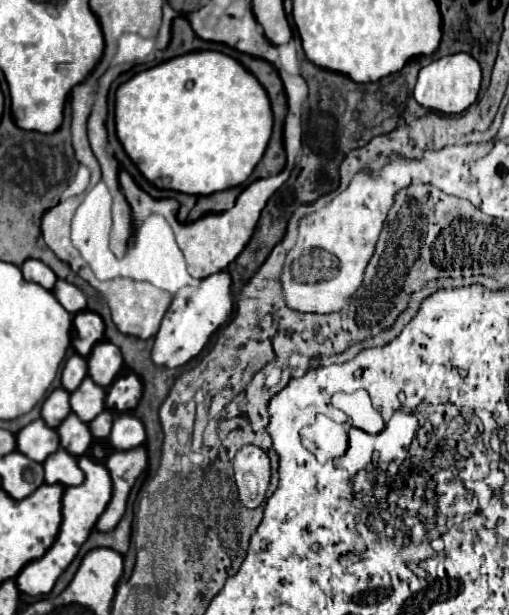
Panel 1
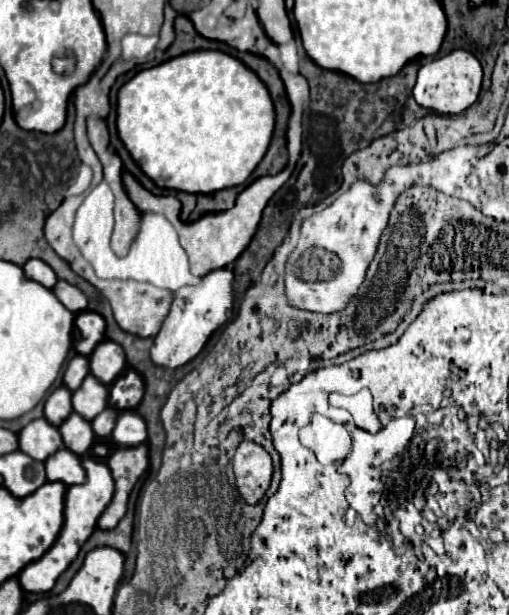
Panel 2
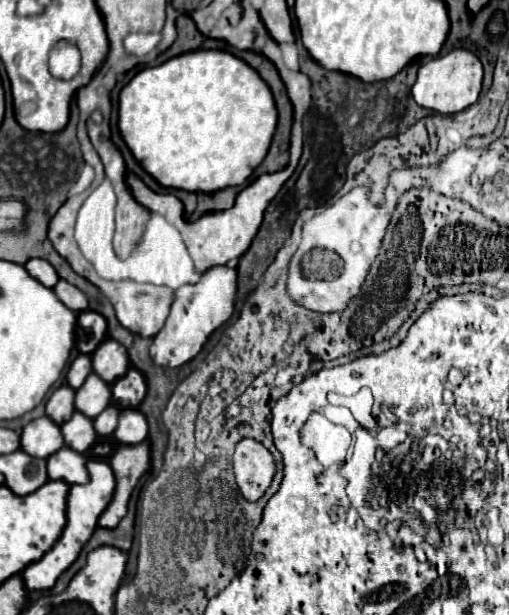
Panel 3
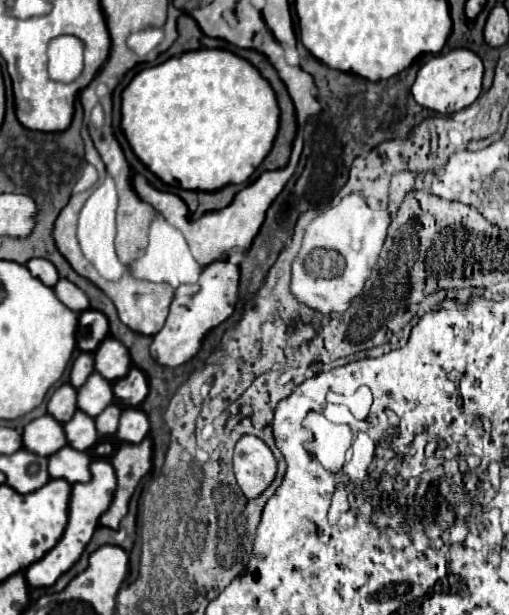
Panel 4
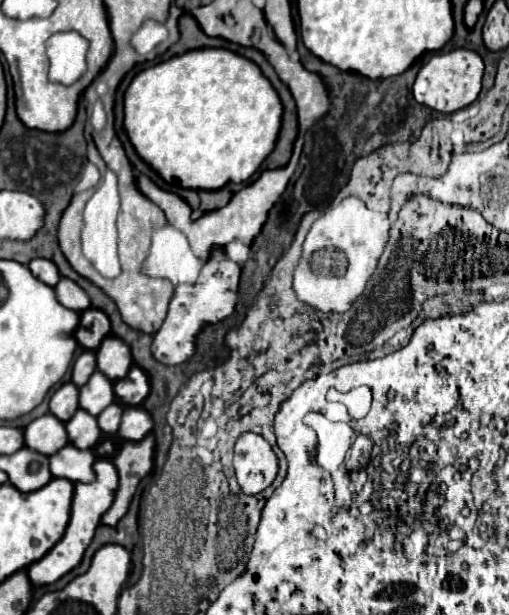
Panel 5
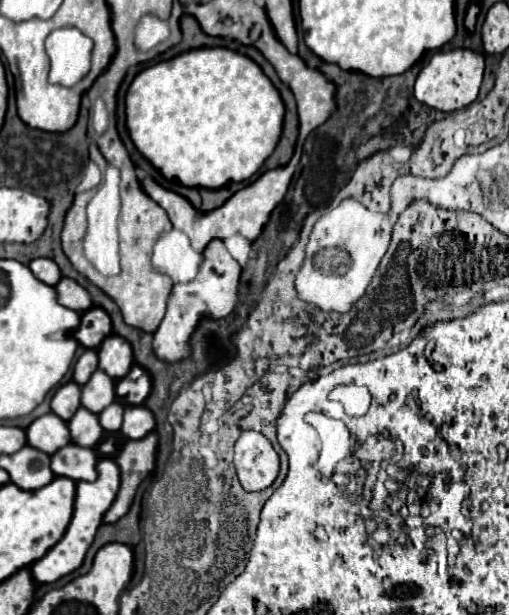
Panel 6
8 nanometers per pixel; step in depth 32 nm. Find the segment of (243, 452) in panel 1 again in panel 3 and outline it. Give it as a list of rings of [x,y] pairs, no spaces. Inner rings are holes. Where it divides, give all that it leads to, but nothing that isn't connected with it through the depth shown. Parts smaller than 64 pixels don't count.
[[[242,438],[234,452],[236,484],[246,500],[258,500],[270,486],[276,472],[274,456],[254,438]]]

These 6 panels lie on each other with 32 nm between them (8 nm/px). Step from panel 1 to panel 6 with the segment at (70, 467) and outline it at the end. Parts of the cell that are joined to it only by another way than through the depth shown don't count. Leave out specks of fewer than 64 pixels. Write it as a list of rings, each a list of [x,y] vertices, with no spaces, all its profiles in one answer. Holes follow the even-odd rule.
[[[68,444],[60,452],[52,454],[52,472],[56,476],[66,476],[72,480],[96,480],[98,456],[92,448],[80,448],[78,444]]]

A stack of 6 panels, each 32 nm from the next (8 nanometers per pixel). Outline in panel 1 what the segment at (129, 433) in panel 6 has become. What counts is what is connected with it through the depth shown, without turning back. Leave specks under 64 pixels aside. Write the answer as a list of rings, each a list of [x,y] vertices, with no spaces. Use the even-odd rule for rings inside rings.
[[[124,412],[114,420],[114,426],[110,432],[110,444],[116,450],[136,448],[136,446],[144,444],[144,440],[146,440],[146,430],[138,416]]]

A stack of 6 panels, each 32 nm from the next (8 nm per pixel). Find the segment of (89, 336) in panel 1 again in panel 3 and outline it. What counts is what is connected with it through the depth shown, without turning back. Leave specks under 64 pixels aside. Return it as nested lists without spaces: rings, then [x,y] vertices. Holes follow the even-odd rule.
[[[84,310],[78,314],[78,330],[80,336],[76,342],[78,350],[84,354],[90,354],[96,350],[96,346],[106,338],[106,320],[102,314],[94,312],[94,310]]]

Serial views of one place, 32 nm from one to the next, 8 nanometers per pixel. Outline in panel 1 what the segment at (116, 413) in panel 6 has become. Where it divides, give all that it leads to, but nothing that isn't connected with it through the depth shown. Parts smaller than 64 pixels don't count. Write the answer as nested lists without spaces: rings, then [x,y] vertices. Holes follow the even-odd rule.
[[[104,410],[102,414],[98,414],[92,422],[90,422],[90,430],[94,434],[94,438],[108,438],[110,430],[112,430],[112,420],[114,420],[114,414]]]

